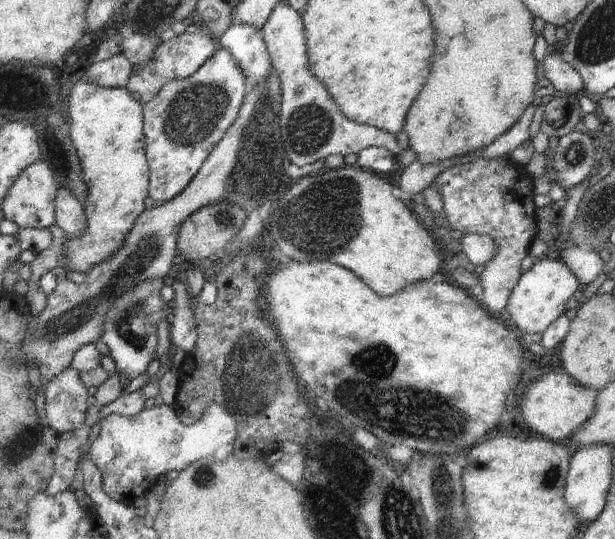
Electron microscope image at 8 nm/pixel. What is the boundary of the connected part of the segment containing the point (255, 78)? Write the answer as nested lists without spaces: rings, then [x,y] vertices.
[[[233,23],[224,34],[220,36],[218,45],[234,56],[240,70],[246,74],[248,85],[262,84],[273,65],[268,56],[268,50],[262,40],[261,30],[256,30],[248,24]]]

